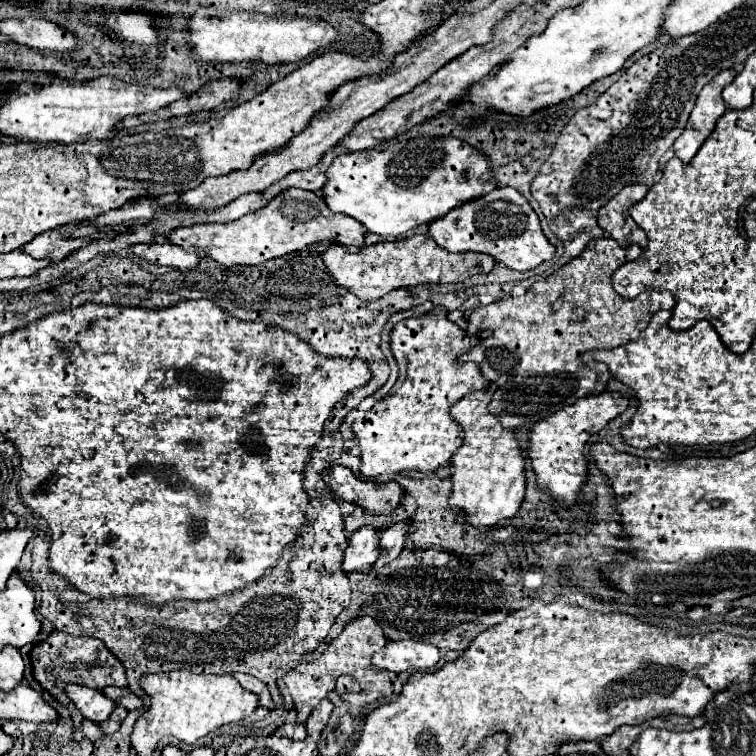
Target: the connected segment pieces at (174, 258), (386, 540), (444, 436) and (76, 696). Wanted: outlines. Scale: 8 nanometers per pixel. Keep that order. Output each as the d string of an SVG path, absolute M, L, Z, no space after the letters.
M162 241L162 245L156 243L138 243L132 247L134 255L142 261L150 261L156 265L168 265L178 271L190 271L198 265L198 255L184 251L178 245L172 245L168 241Z
M408 523L390 525L388 529L384 529L384 531L380 533L380 547L382 547L382 551L380 551L378 561L374 563L376 569L380 569L380 567L384 567L386 563L394 561L394 559L402 553L402 549L404 549L404 539L406 539L408 533L414 533L414 527L408 525Z
M432 313L422 317L412 317L400 321L390 333L390 349L400 367L406 367L406 381L388 393L382 401L376 401L374 407L366 413L364 419L354 421L354 433L362 447L362 465L360 471L364 477L374 477L382 473L398 473L404 469L414 471L436 471L438 467L446 465L454 451L462 445L462 427L450 417L450 407L476 389L484 389L490 385L482 377L480 367L474 362L458 363L458 357L466 353L474 343L474 337L460 329L456 323L448 321L448 317L436 317Z
M66 685L64 691L70 697L70 701L78 707L84 719L100 723L100 721L106 721L110 713L114 711L114 703L96 689L80 687L80 685Z

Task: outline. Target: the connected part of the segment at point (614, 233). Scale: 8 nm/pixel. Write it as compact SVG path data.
M632 183L614 195L598 213L598 225L614 239L620 247L638 243L646 247L646 233L630 217L630 207L642 201L648 193L648 187L642 183Z

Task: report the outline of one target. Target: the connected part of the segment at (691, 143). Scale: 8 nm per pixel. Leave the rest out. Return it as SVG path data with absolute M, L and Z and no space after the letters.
M724 69L700 91L684 133L674 141L674 153L678 159L682 159L682 163L692 161L692 157L698 153L706 137L712 133L718 117L726 111L722 89L728 83L732 83L734 75L736 75L734 69Z

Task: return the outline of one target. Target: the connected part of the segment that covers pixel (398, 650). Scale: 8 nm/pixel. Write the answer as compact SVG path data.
M388 641L380 651L372 655L372 665L402 673L406 669L424 671L432 669L438 663L438 647L420 641Z

